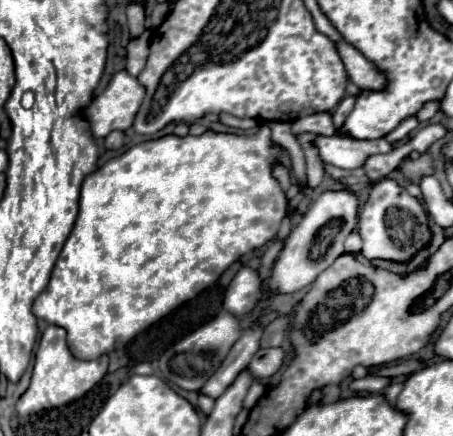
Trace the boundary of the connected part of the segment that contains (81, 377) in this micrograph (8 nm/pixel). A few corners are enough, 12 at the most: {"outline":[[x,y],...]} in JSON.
{"outline":[[50,324],[20,416],[78,400],[104,378],[108,356],[76,358]]}

